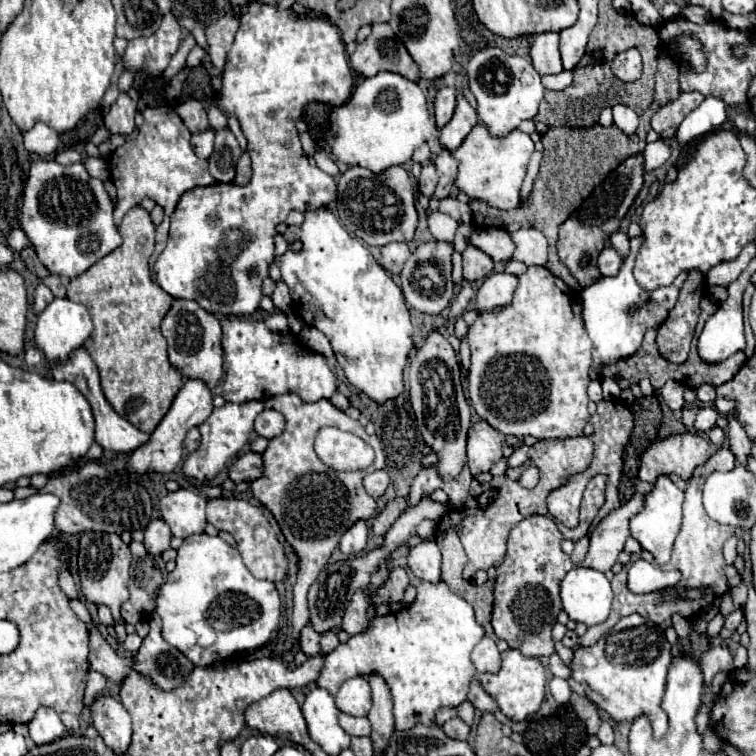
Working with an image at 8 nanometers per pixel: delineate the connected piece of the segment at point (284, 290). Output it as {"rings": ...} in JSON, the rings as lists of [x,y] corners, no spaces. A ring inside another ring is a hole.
{"rings":[[[282,279],[276,281],[276,289],[272,293],[272,301],[274,301],[276,309],[280,309],[282,313],[288,313],[290,311],[292,299],[290,299],[290,293],[288,293],[288,285]]]}

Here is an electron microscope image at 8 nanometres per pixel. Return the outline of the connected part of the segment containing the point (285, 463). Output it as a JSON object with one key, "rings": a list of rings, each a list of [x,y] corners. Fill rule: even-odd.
{"rings":[[[280,395],[280,397],[270,397],[264,401],[266,409],[280,411],[286,419],[286,427],[280,433],[280,437],[270,439],[268,449],[262,453],[264,459],[264,473],[262,477],[252,481],[252,493],[254,497],[260,499],[276,517],[284,537],[288,543],[294,547],[294,551],[300,557],[300,573],[298,581],[294,585],[294,615],[292,615],[292,629],[294,629],[294,641],[298,641],[300,629],[308,623],[308,589],[316,581],[318,573],[324,569],[330,553],[338,547],[340,537],[346,529],[350,529],[358,519],[372,519],[376,515],[376,501],[364,491],[362,479],[366,473],[384,469],[384,453],[380,439],[368,437],[364,427],[350,419],[344,411],[334,407],[328,399],[316,401],[312,405],[304,405],[300,397],[296,395]],[[320,427],[338,427],[342,431],[354,433],[362,437],[368,445],[374,447],[376,451],[376,461],[364,469],[364,471],[354,471],[354,473],[342,473],[342,471],[332,471],[314,453],[314,437]]]}

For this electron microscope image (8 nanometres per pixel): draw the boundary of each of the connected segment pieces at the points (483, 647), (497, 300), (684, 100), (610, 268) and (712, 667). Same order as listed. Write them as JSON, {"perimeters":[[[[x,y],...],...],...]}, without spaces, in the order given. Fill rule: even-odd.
{"perimeters":[[[[484,637],[472,651],[472,663],[476,671],[482,673],[498,673],[500,671],[500,653],[496,643],[490,637]]],[[[492,273],[478,289],[478,295],[476,295],[478,309],[490,311],[490,309],[508,305],[508,301],[512,301],[512,293],[516,285],[518,285],[518,277],[508,273]]],[[[682,93],[676,101],[666,103],[660,111],[654,113],[650,125],[662,139],[672,139],[682,123],[682,119],[694,111],[704,101],[702,93]]],[[[606,247],[598,257],[598,269],[602,275],[616,275],[620,271],[622,257],[614,247]]],[[[718,645],[718,647],[712,647],[708,653],[704,653],[700,657],[700,667],[704,675],[704,682],[706,683],[706,675],[712,679],[716,673],[720,671],[731,671],[733,666],[733,656],[730,655],[728,647],[724,645]]]]}

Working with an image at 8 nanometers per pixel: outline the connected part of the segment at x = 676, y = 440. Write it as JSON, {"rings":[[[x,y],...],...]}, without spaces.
{"rings":[[[696,433],[656,439],[640,457],[638,479],[650,485],[658,475],[678,475],[682,479],[690,479],[694,467],[708,461],[708,457],[708,443]]]}

